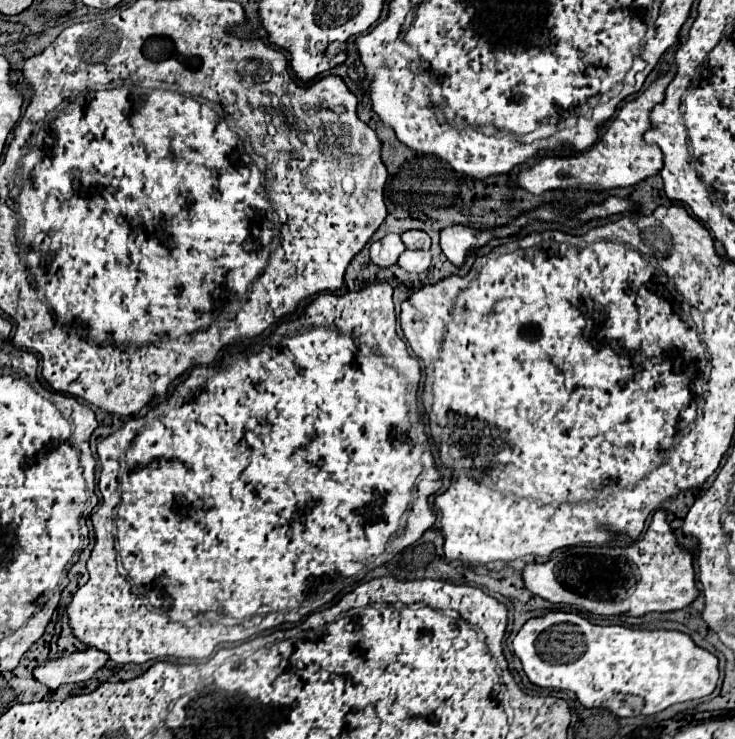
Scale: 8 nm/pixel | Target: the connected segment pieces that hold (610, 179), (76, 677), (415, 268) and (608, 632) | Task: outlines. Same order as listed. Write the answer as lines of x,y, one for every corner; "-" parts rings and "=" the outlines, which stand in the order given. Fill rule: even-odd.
671,68
667,76
655,80
641,96
635,100
623,104
619,112
615,114
611,126
607,132
585,152
573,154
573,156
549,156
543,158
539,164
523,168
519,172
517,184
531,194
541,194
545,190
553,188
571,188
571,186
583,186
583,188
593,188
593,190
609,190
609,188
625,188
631,184
637,184
645,180
647,176
653,176
661,170
663,166
663,156
661,150
653,144
647,144
643,140
643,134
651,128
649,124
649,112
653,110
655,104
663,100
665,86
673,78
675,70
=
87,648
85,652
75,652
69,656
61,656
53,662
41,664
33,676
35,680
47,684
51,690
55,690
61,684
69,682
87,682
93,678
93,674
105,666
109,660
107,652
97,648
=
405,250
399,256
397,264
407,272
425,272
431,264
431,254
423,250
=
561,610
527,620
513,640
513,650
533,684
571,690
585,708
607,708
621,718
657,714
677,702
709,696
719,680
717,656
699,648
685,632
597,626
-
623,696
641,696
641,708

